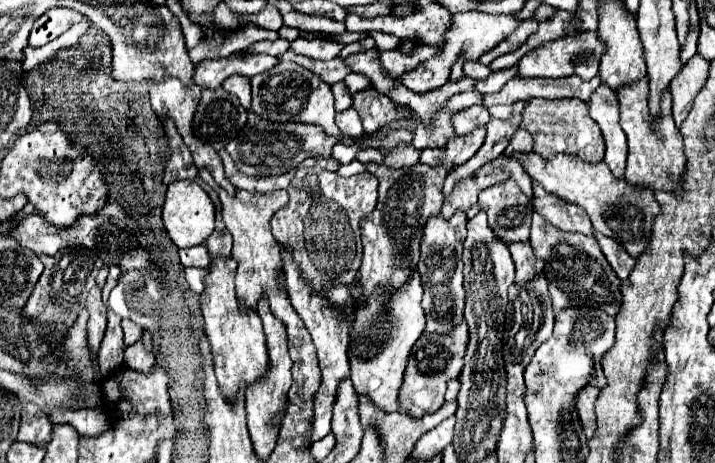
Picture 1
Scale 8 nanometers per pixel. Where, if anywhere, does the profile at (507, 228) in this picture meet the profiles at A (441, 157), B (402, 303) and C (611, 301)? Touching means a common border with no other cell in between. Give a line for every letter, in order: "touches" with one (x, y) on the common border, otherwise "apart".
A: apart
B: apart
C: touches (529, 225)

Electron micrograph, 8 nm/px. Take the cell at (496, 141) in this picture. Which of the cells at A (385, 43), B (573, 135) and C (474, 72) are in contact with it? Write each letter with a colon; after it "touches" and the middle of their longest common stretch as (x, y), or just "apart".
A: apart
B: touches (521, 114)
C: apart

